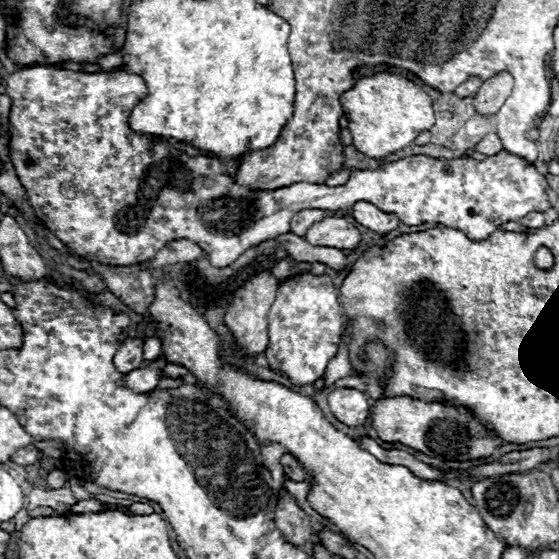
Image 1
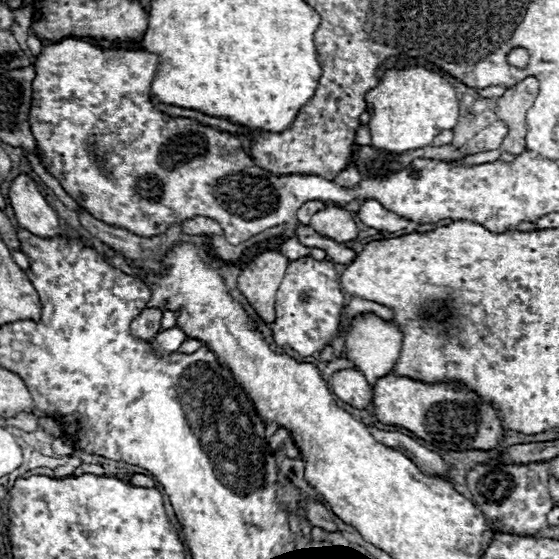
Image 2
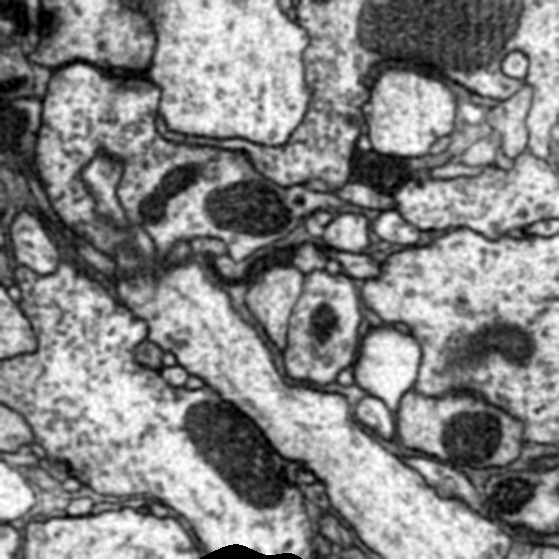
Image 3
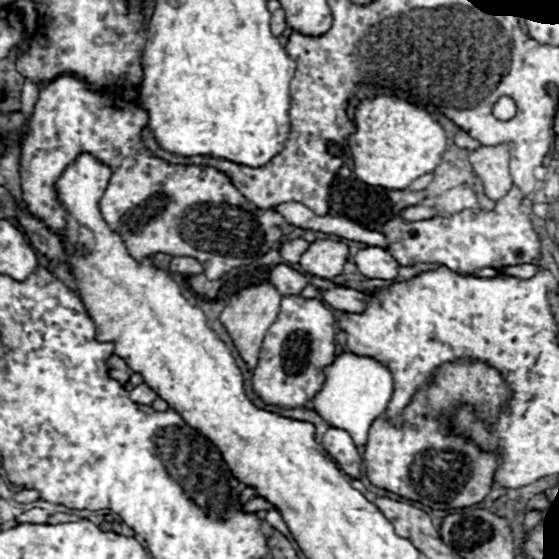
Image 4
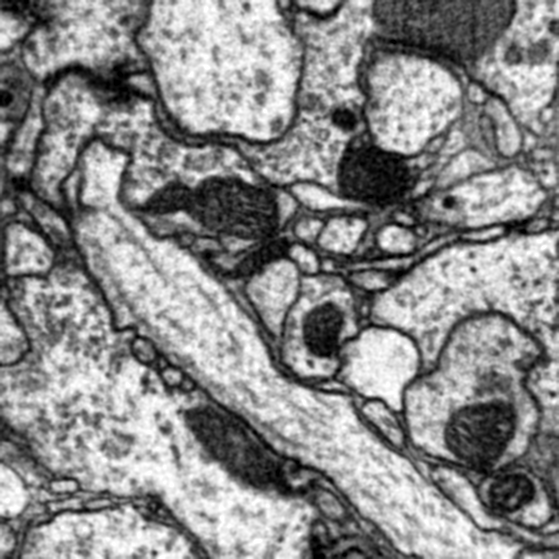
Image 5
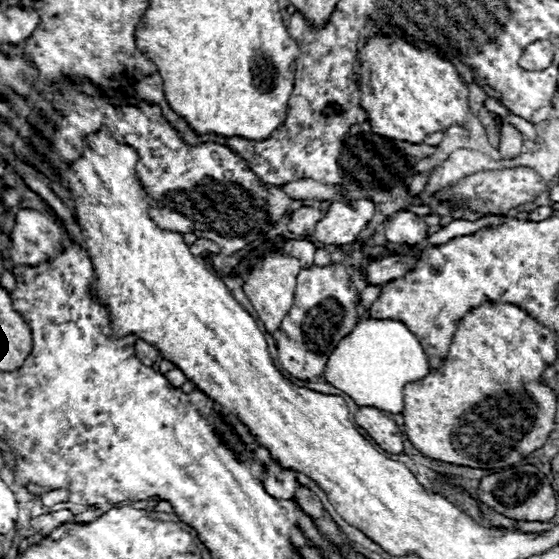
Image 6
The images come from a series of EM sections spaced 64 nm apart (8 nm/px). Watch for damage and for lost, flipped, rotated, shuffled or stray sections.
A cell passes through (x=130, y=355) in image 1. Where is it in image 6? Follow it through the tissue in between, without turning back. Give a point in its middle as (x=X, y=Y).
(x=148, y=355)

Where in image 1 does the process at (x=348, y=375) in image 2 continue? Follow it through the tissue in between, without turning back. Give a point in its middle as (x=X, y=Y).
(x=349, y=405)

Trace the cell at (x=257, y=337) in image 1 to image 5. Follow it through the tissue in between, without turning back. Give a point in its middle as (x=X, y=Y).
(x=274, y=287)

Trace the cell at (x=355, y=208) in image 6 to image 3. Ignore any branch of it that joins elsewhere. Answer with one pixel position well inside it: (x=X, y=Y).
(x=349, y=233)

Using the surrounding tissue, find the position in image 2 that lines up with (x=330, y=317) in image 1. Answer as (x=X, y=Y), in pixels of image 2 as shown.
(x=332, y=301)

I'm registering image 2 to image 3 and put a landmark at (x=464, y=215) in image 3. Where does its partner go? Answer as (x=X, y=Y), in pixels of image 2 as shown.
(x=462, y=205)

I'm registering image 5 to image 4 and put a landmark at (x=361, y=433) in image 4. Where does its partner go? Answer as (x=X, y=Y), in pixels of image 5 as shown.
(x=395, y=401)

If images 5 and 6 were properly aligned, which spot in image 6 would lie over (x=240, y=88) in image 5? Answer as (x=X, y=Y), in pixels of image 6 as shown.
(x=243, y=90)

